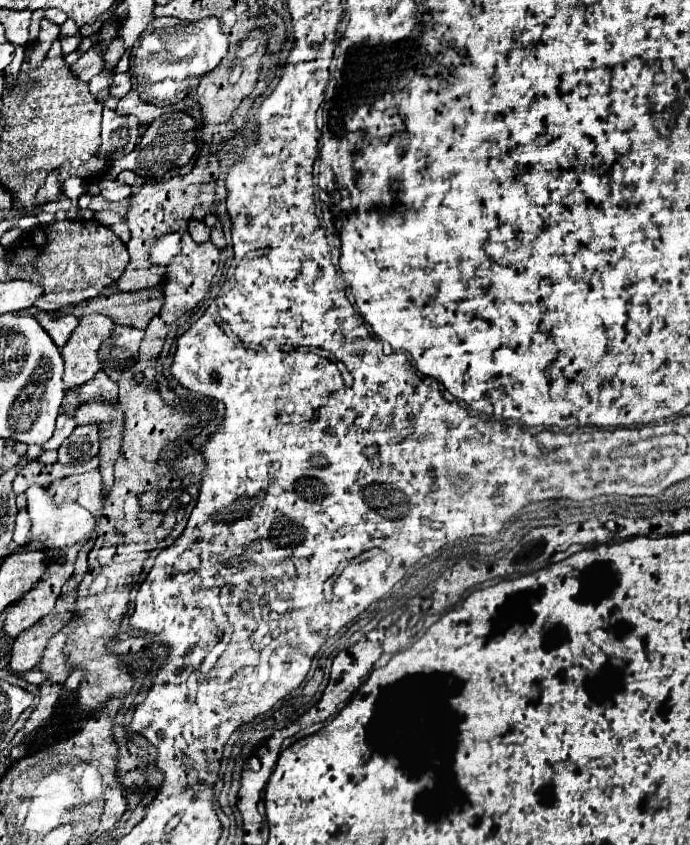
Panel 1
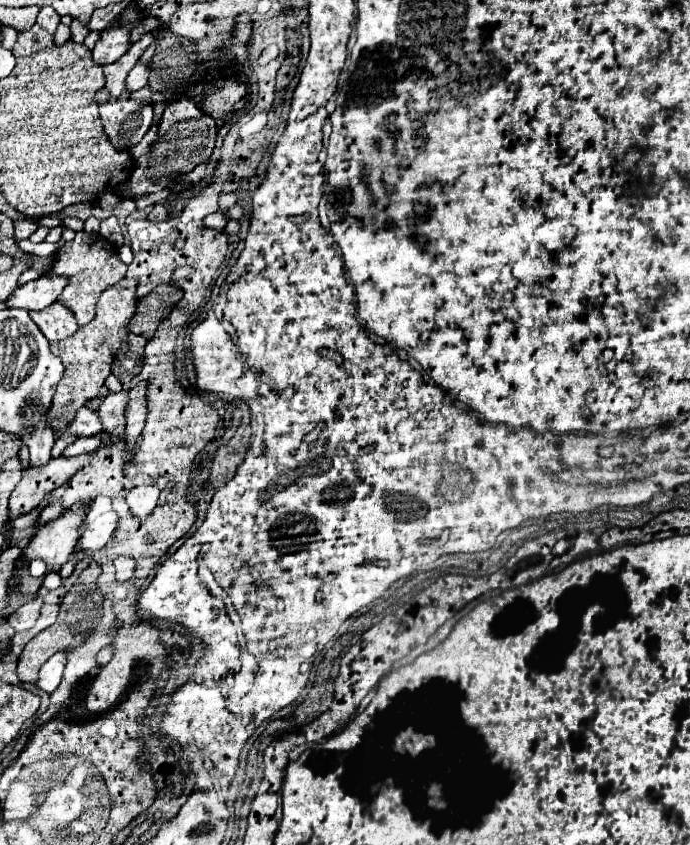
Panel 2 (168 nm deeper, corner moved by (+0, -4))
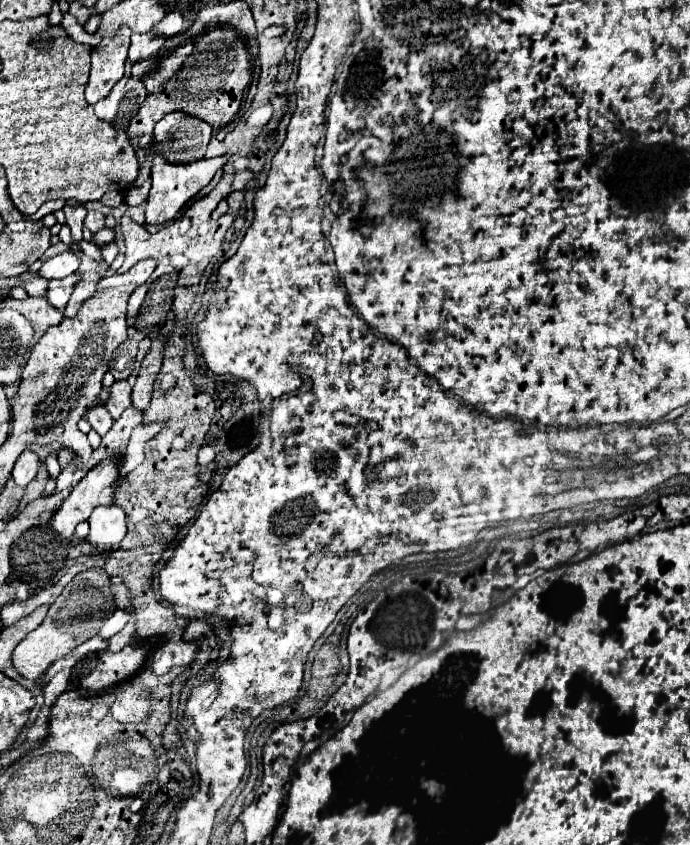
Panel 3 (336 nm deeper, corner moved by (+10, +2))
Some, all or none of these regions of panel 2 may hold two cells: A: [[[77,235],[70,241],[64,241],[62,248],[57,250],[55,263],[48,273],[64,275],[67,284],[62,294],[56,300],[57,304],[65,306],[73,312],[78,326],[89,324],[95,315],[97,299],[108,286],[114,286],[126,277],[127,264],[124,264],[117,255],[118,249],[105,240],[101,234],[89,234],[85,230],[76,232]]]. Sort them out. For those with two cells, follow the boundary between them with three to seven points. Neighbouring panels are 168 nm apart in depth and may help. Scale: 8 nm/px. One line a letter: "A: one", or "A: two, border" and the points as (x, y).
A: one

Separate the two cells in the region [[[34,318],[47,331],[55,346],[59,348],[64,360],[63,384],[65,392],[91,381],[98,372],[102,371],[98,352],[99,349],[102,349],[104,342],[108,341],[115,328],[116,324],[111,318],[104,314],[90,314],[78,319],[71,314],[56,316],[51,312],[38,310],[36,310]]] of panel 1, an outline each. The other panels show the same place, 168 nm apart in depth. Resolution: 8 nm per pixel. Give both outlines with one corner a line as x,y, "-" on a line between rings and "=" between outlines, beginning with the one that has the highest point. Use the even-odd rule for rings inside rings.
36,310
34,318
47,331
59,351
65,346
67,339
79,323
79,319
74,315
62,314
62,316
56,316
48,311
=
104,314
85,315
79,319
77,327
60,351
64,360
65,392
91,381
102,371
98,352
104,342
108,341
115,325
113,320

